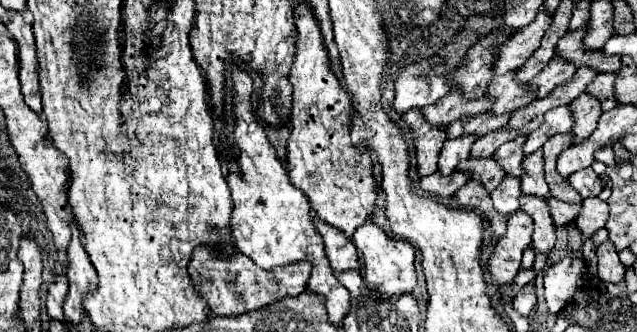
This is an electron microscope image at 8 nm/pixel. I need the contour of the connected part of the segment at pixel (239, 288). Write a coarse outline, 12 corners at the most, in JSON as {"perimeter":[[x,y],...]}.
{"perimeter":[[196,246],[188,272],[218,316],[306,290],[312,264],[264,270]]}

